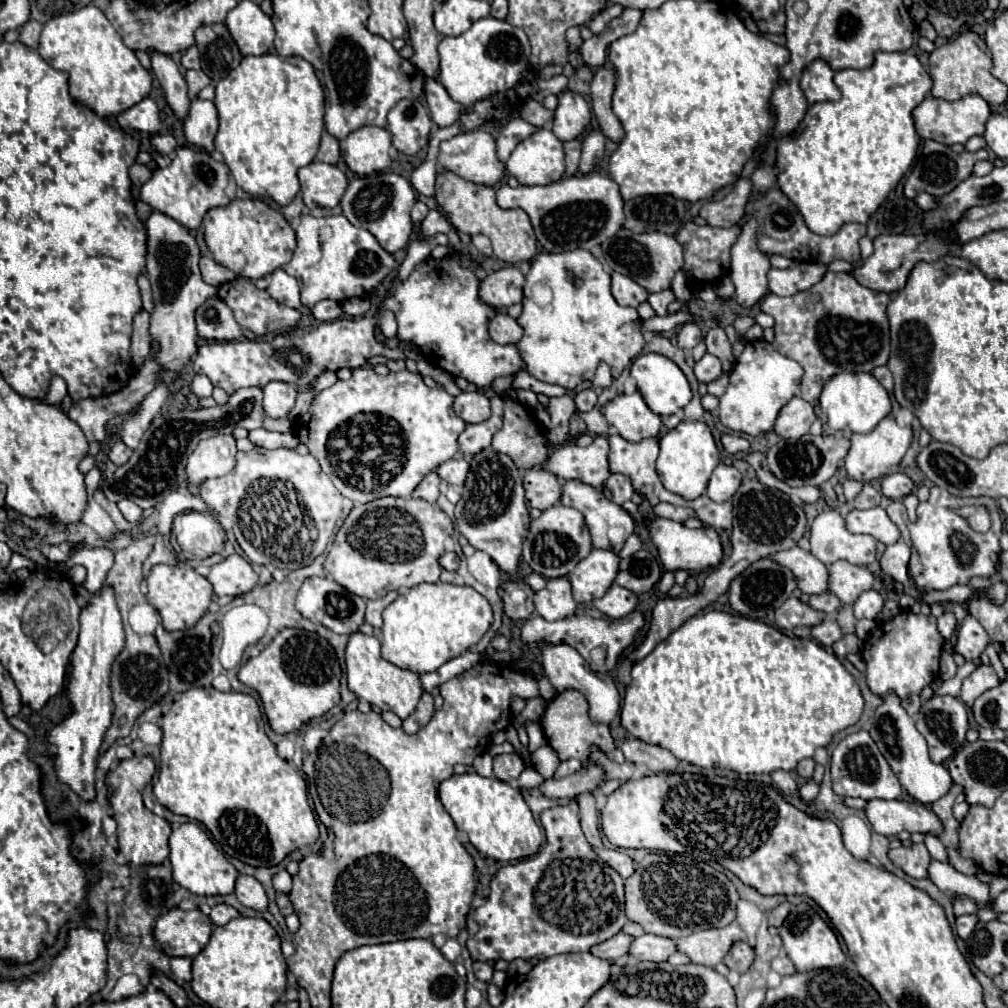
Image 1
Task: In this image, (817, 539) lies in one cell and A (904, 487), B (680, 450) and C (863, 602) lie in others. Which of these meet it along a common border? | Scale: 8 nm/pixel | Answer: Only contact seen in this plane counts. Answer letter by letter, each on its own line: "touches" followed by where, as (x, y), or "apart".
A: apart
B: apart
C: apart

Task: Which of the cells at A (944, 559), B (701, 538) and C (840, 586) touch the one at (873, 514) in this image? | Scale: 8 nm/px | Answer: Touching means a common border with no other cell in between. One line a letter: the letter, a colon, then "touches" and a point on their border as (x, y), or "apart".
A: touches (893, 521)
B: apart
C: apart

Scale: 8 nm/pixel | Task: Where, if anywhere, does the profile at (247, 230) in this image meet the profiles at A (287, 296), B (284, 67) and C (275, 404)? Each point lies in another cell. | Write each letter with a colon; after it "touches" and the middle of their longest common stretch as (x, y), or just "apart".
A: touches (275, 269)
B: touches (259, 196)
C: apart

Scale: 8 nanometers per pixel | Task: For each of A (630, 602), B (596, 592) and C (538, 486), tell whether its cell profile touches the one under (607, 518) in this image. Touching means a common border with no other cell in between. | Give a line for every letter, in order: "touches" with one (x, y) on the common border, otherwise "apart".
A: apart
B: touches (606, 550)
C: touches (561, 492)

